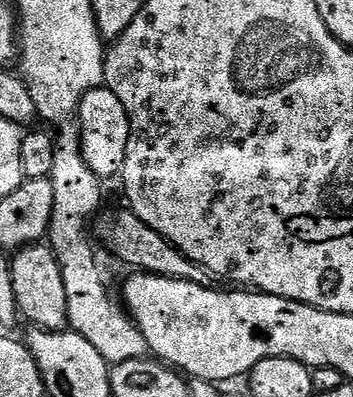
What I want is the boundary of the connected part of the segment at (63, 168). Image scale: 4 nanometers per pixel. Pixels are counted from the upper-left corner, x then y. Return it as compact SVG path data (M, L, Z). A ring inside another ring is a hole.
M55 140L54 165L49 179L54 185L54 212L51 213L48 243L56 255L66 288L69 328L85 337L111 366L127 360L147 358L151 354L146 337L121 306L112 305L96 263L91 236L85 231L86 221L99 210L102 181L93 173L79 151L64 151Z

